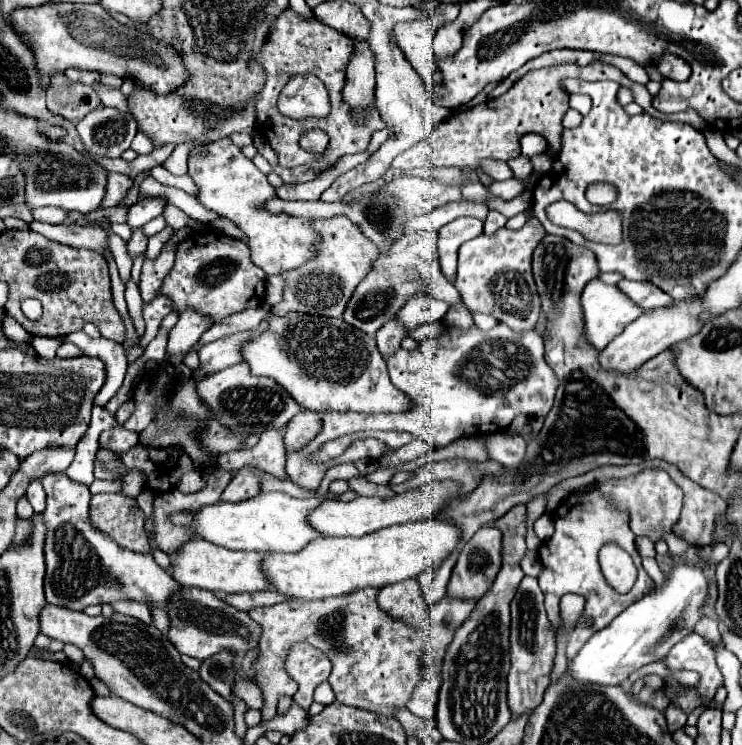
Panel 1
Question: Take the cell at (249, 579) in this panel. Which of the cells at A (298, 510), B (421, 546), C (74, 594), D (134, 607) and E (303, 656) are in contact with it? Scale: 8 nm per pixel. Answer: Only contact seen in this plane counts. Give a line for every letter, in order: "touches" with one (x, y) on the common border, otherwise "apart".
A: touches (225, 546)
B: touches (266, 574)
C: touches (173, 578)
D: apart
E: apart

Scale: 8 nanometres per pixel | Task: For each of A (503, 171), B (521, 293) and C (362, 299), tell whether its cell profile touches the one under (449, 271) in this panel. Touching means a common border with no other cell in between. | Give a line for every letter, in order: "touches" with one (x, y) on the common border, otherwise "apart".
A: apart
B: touches (457, 253)
C: touches (441, 270)

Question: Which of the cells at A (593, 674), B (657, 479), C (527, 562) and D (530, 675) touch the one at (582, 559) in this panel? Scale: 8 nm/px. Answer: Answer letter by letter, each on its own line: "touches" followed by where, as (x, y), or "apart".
A: touches (612, 620)
B: touches (619, 507)
C: touches (540, 564)
D: touches (544, 607)

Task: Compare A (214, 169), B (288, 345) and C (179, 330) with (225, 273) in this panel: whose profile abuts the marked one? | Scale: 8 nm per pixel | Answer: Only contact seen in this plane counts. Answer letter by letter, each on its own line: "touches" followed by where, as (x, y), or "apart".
A: touches (254, 262)
B: apart
C: touches (199, 313)

